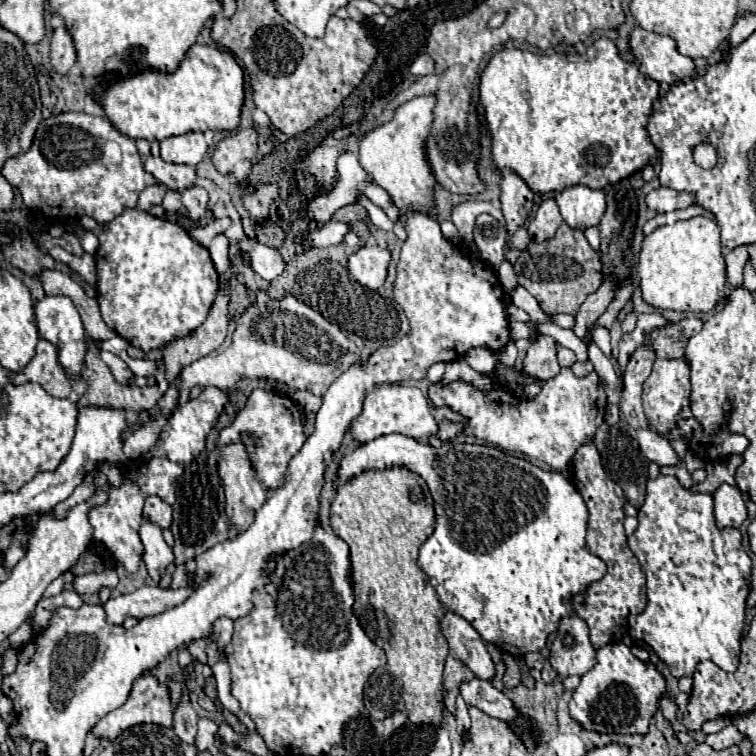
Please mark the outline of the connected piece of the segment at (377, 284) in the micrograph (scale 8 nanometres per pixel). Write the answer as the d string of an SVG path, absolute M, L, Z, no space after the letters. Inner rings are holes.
M362 246L358 252L348 256L350 274L366 288L378 290L386 282L390 266L390 250L380 246Z

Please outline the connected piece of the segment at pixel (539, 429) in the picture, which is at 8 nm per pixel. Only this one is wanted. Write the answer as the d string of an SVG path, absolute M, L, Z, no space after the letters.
M562 368L556 378L548 380L534 400L518 400L502 388L482 392L464 382L452 382L446 388L432 384L428 396L434 406L450 406L466 416L472 434L486 444L526 454L546 462L552 470L562 470L584 442L594 440L606 412L606 392L598 374L590 372L586 378L576 378L570 368Z

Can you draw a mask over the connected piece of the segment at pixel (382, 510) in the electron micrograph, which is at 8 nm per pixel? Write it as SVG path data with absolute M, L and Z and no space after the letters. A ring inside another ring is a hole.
M394 466L388 470L368 470L352 478L342 488L338 488L336 502L330 506L330 526L350 546L356 616L360 618L364 632L386 652L388 658L388 664L384 668L378 668L364 686L366 710L376 720L384 720L396 710L404 712L414 724L440 726L444 720L444 700L440 694L442 670L448 658L448 642L440 630L444 606L428 582L428 576L416 564L418 548L434 532L432 504L434 500L424 478L406 466Z

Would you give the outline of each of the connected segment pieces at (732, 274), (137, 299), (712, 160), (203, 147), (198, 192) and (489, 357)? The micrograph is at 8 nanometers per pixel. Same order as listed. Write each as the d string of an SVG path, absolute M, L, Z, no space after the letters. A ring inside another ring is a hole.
M736 246L726 254L726 268L728 268L728 286L740 286L742 270L748 260L748 246Z
M132 208L124 210L112 222L106 222L98 234L98 240L100 246L94 258L98 268L96 292L102 318L130 344L142 348L144 352L152 348L162 348L176 338L188 336L206 320L218 294L218 272L208 250L194 242L182 226L164 218L156 218L144 210Z
M702 142L700 146L696 146L696 150L694 150L694 162L700 168L712 168L712 166L716 166L716 150L714 150L714 146L708 146L708 142Z
M202 132L172 136L172 138L166 138L160 142L160 156L166 162L174 162L174 164L196 166L198 162L202 162L206 152L208 152L208 144L206 144Z
M192 186L182 192L182 214L190 220L200 220L206 214L206 204L208 204L208 194L200 186Z
M472 348L468 350L468 354L464 354L464 360L478 372L492 372L494 370L494 364L498 360L498 354L496 352L490 352L490 350L484 350L484 348Z

